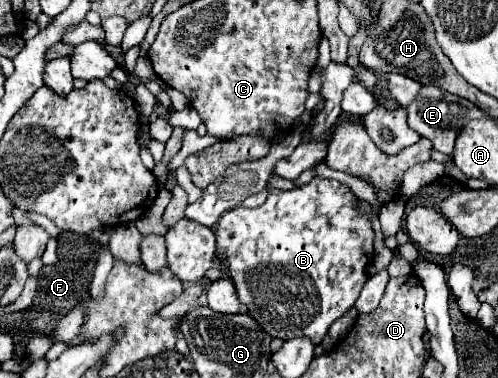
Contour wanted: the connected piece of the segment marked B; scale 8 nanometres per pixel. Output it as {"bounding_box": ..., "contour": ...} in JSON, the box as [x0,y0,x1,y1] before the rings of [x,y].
{"bounding_box":[215,176,375,344],"contour":[[[315,176],[303,188],[295,188],[295,190],[287,190],[287,192],[285,190],[269,190],[267,202],[263,206],[255,208],[255,210],[247,210],[243,206],[237,206],[237,208],[225,212],[215,226],[215,234],[217,234],[217,256],[223,262],[223,266],[227,268],[225,272],[235,282],[237,292],[239,292],[239,300],[243,300],[243,304],[249,308],[249,314],[261,324],[261,328],[265,332],[269,332],[273,338],[281,338],[281,340],[307,336],[309,340],[313,340],[313,344],[321,344],[329,326],[355,306],[357,296],[359,296],[363,284],[369,278],[367,276],[367,266],[373,262],[373,238],[375,238],[375,234],[373,234],[373,224],[371,224],[369,214],[361,212],[361,208],[357,204],[357,196],[351,192],[351,188],[347,184],[343,184],[339,180],[319,178],[319,176]]]}

